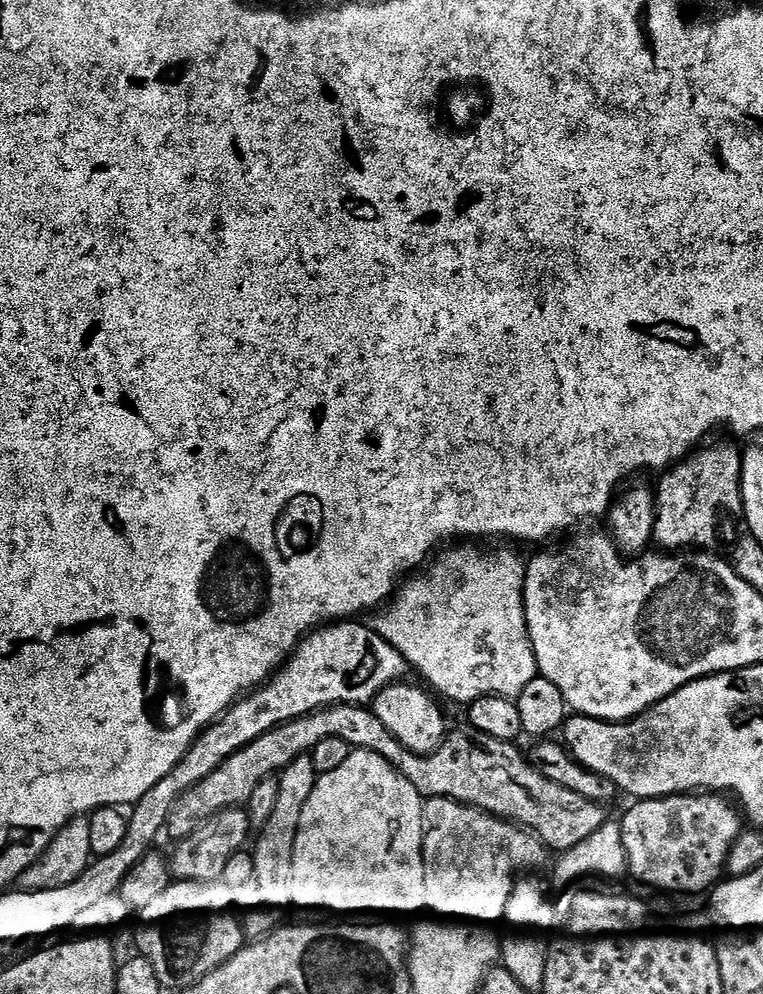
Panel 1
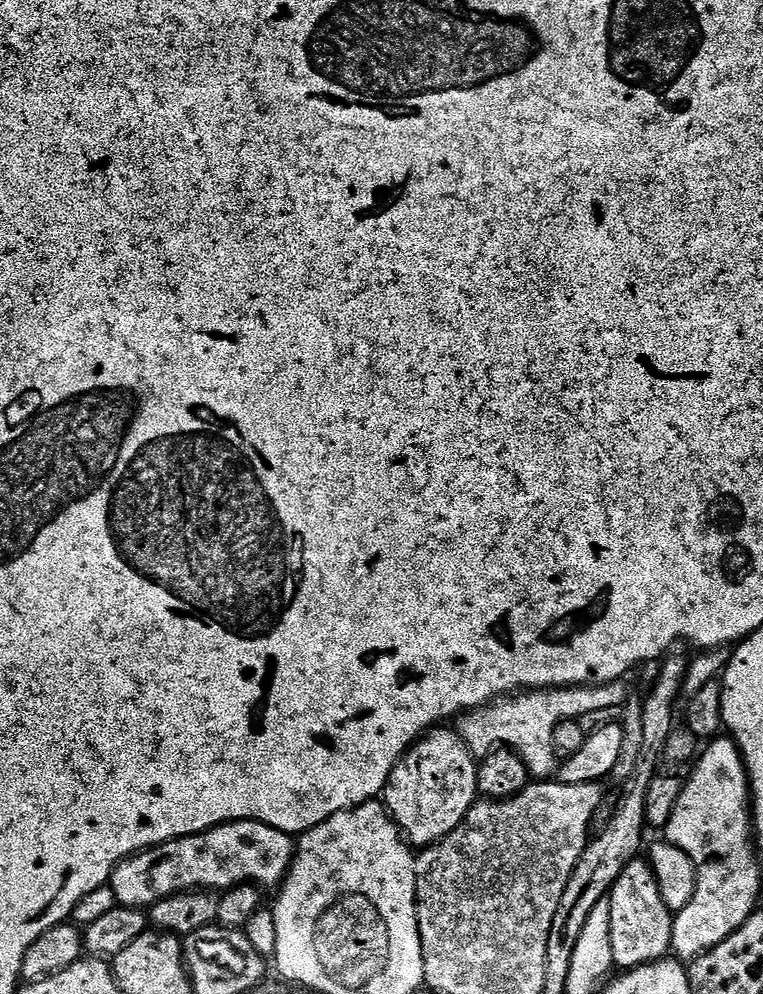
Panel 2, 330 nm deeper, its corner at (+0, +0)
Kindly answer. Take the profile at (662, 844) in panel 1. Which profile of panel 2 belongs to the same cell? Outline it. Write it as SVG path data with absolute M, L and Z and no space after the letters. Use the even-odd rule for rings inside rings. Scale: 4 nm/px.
M637 858L628 863L618 882L614 882L608 900L611 906L608 934L617 969L627 970L653 964L672 952L674 913L666 906L656 874L647 859Z

